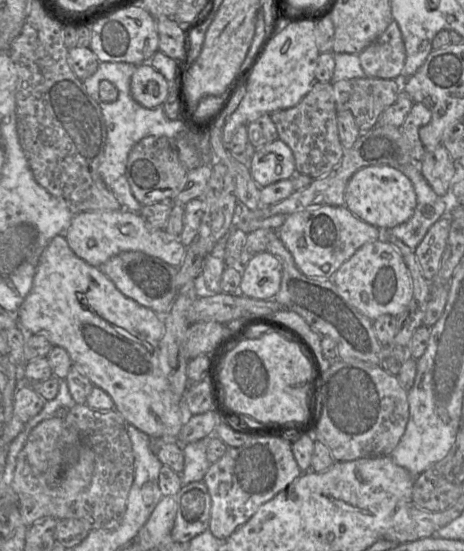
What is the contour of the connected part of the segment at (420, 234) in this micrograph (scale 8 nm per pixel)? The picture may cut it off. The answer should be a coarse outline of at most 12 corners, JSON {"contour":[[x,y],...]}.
{"contour":[[415,162],[394,167],[412,182],[412,217],[388,234],[414,250],[445,212]]}

